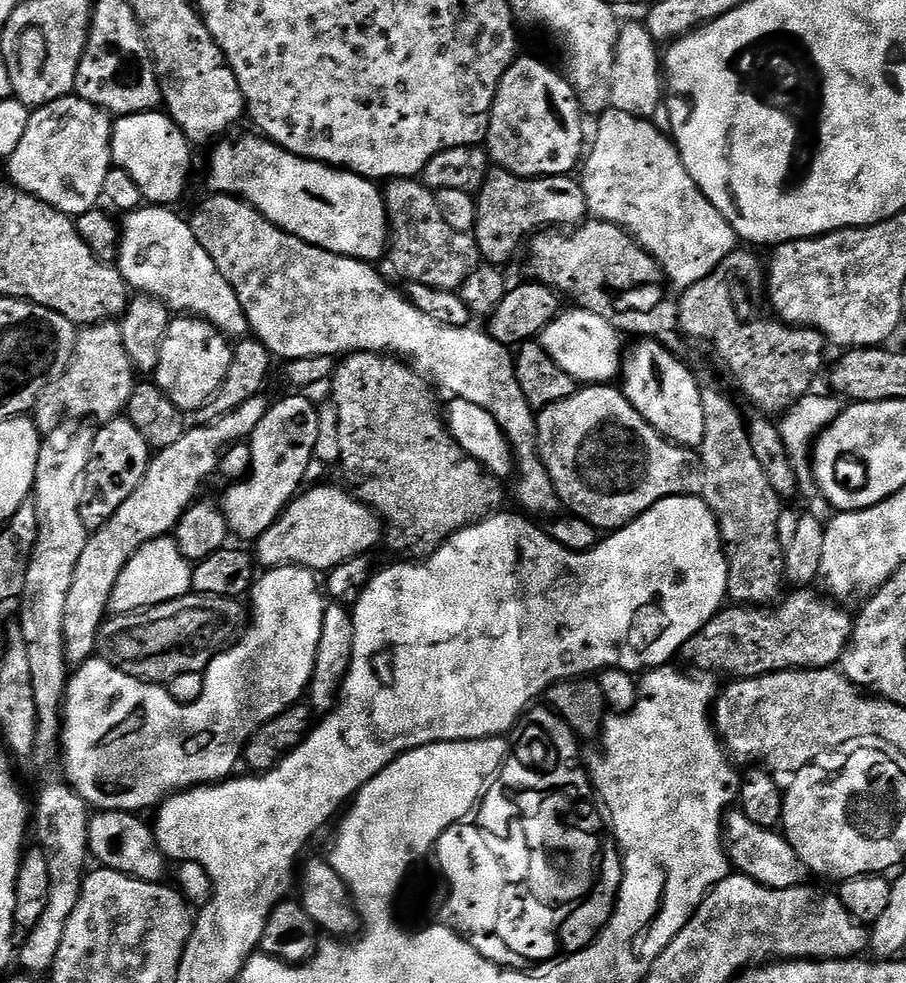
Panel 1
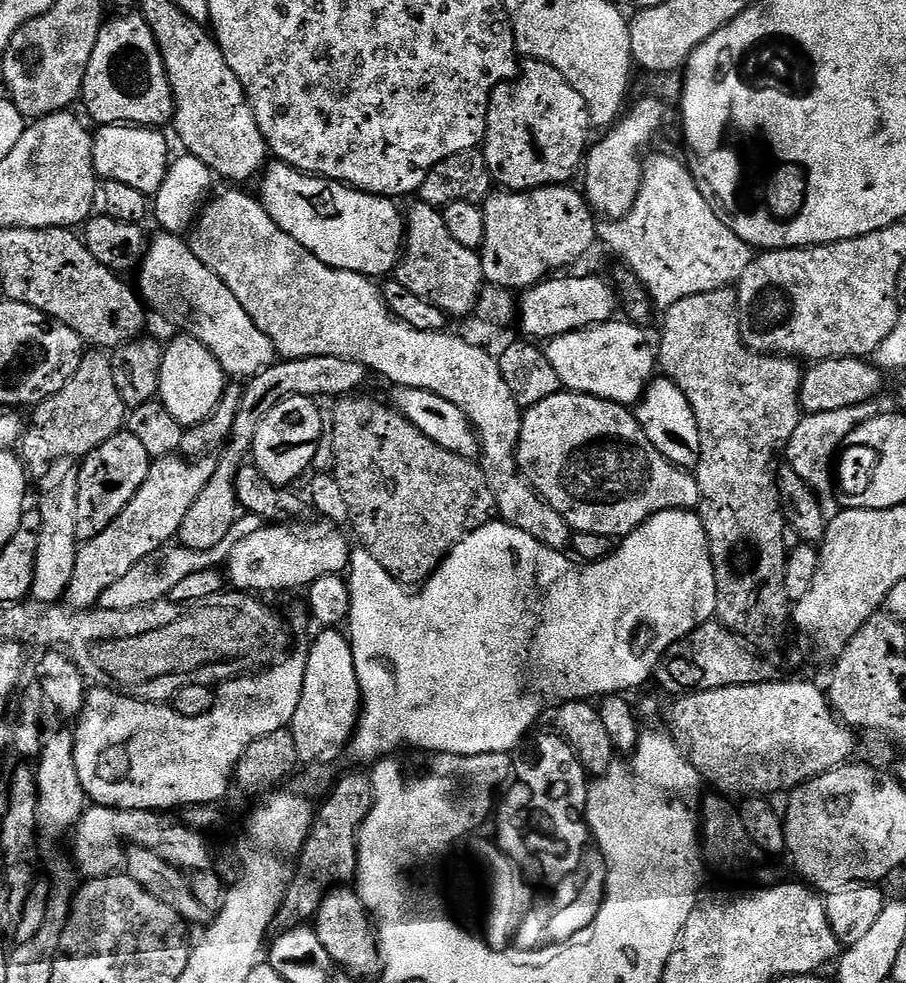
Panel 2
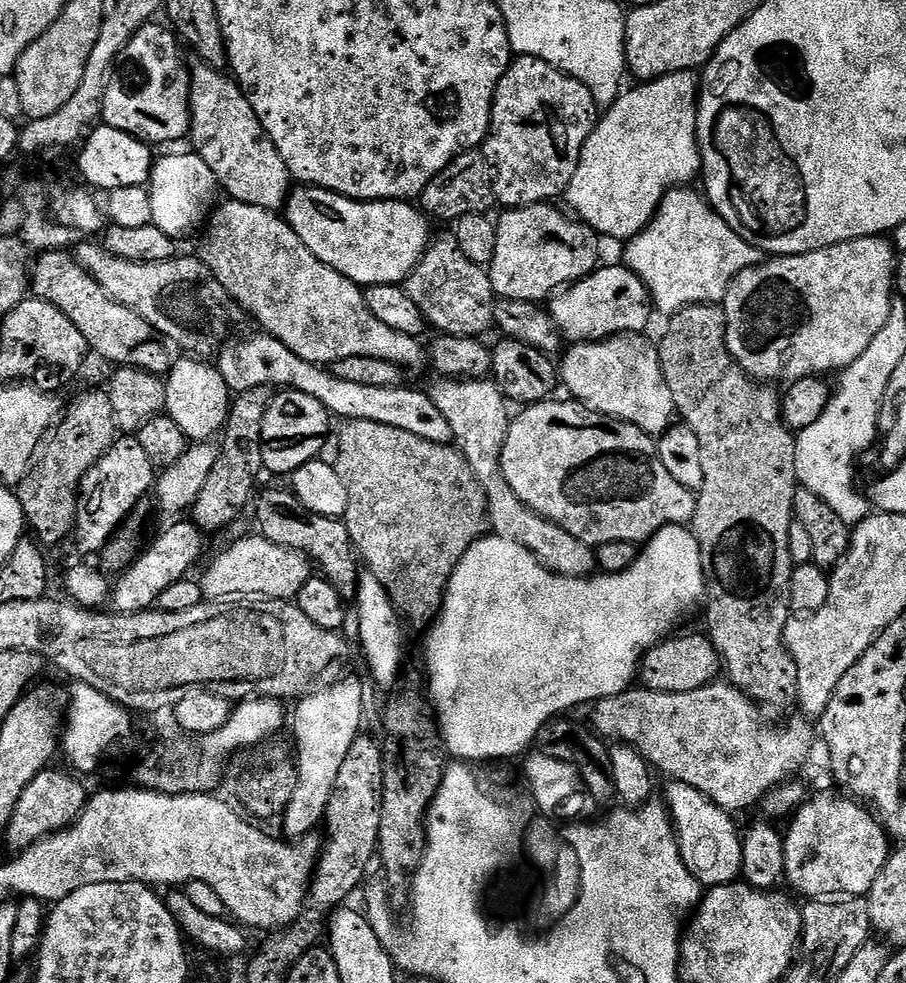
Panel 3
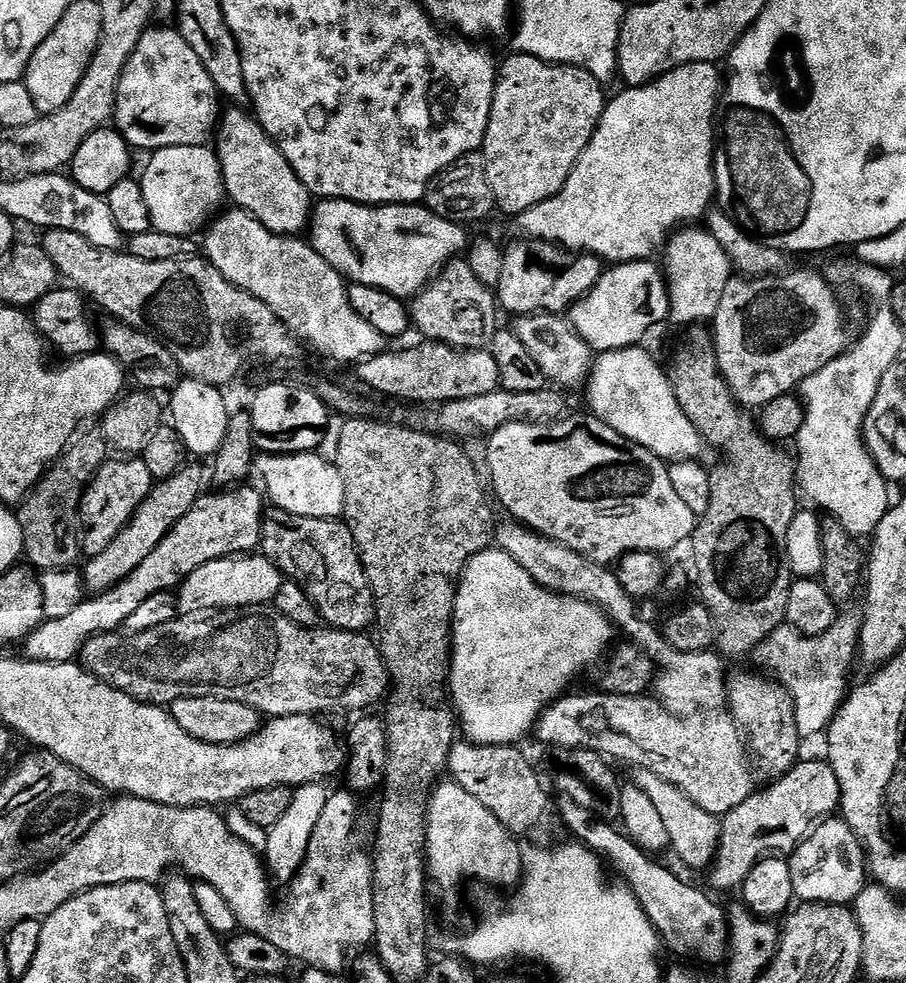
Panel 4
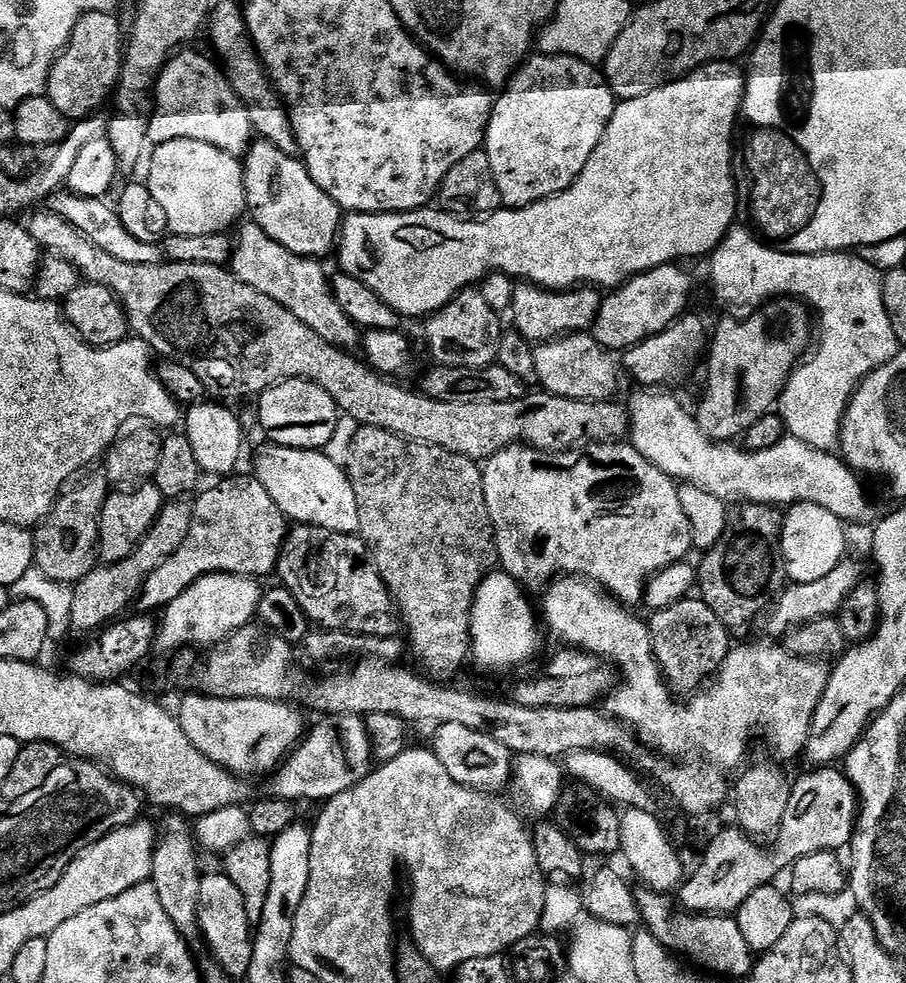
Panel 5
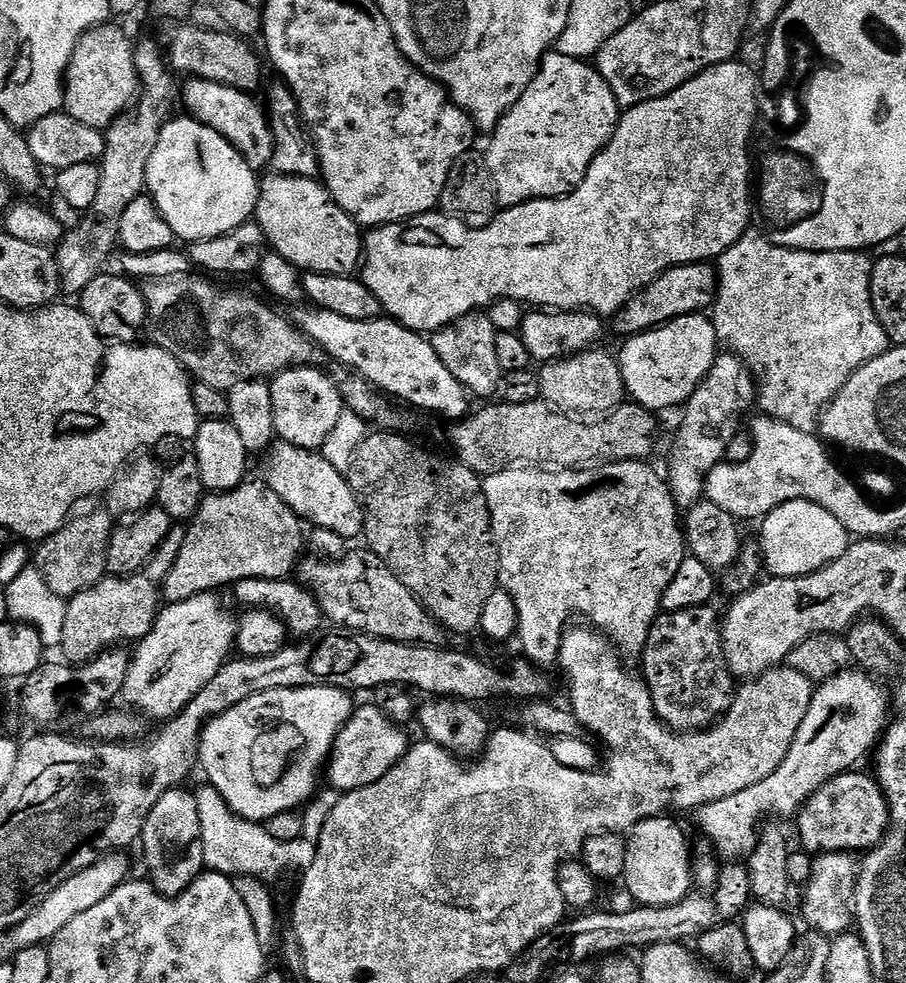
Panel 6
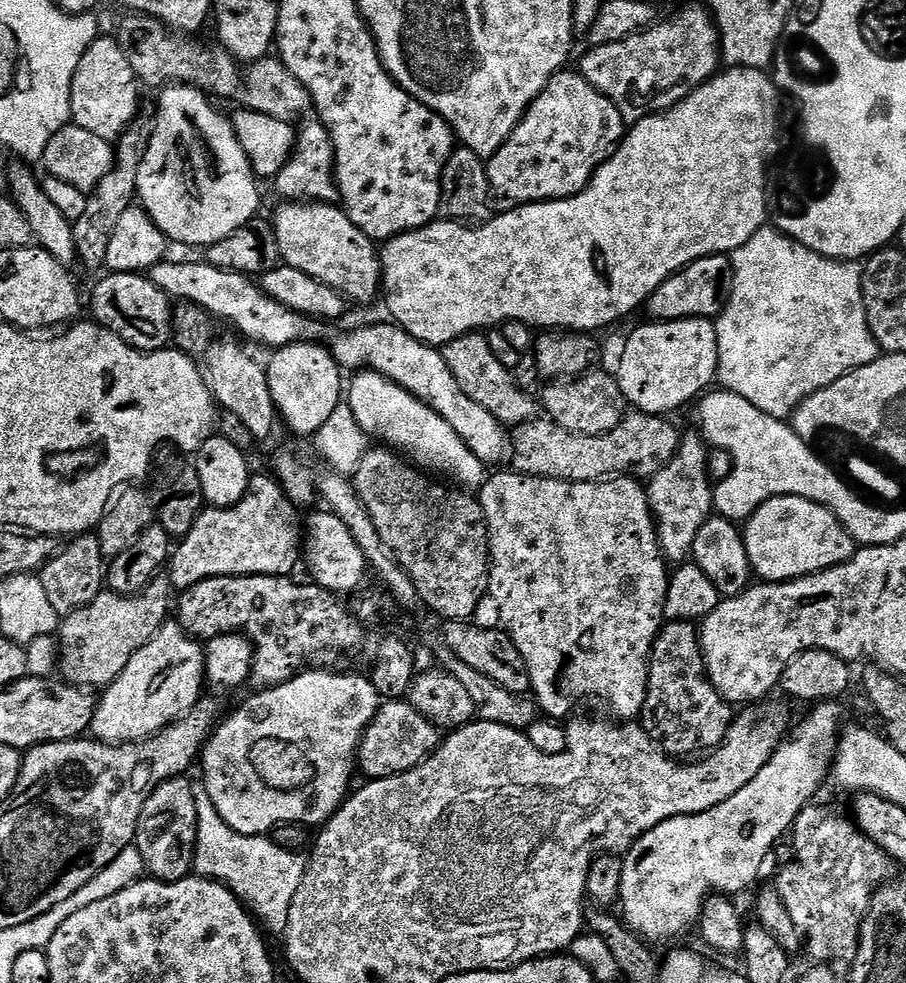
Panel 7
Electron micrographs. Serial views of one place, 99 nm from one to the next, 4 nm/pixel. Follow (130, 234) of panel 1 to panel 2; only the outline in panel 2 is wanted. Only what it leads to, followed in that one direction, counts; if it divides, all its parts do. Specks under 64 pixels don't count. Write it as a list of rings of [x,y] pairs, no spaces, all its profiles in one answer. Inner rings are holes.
[[[165,230],[159,234],[161,236],[153,235],[151,237],[138,269],[138,275],[140,275],[139,295],[150,304],[152,300],[153,306],[158,311],[169,312],[174,323],[181,324],[184,327],[181,329],[190,330],[191,335],[201,340],[218,358],[225,377],[251,378],[257,376],[262,370],[266,370],[271,364],[277,363],[278,353],[272,339],[266,334],[262,334],[262,330],[258,330],[258,326],[250,318],[250,314],[246,314],[246,310],[242,310],[242,302],[238,302],[238,298],[234,298],[234,294],[230,294],[226,282],[222,282],[222,278],[218,278],[218,274],[214,274],[214,270],[210,270],[210,266],[206,266],[192,253],[191,243],[187,239]],[[178,289],[184,290],[184,297],[178,296],[176,292]]]

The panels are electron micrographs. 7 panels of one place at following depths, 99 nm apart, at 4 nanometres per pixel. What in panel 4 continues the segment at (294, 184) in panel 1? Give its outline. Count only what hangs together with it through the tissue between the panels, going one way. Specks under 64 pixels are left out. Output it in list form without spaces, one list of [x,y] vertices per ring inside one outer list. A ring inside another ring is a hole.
[[[321,199],[319,203],[315,205],[312,214],[310,221],[310,233],[311,232],[312,237],[310,237],[310,243],[312,249],[322,258],[326,258],[326,262],[330,262],[330,266],[334,266],[334,270],[338,270],[341,276],[347,278],[351,283],[381,288],[382,290],[386,290],[386,294],[394,294],[401,298],[411,298],[418,295],[425,286],[431,284],[432,281],[440,275],[441,270],[443,270],[447,264],[457,259],[470,244],[470,237],[468,238],[467,234],[464,233],[467,231],[465,231],[461,225],[452,224],[446,218],[436,216],[427,206],[421,206],[420,204],[381,204],[379,206],[369,206],[367,204],[355,204],[349,200]]]

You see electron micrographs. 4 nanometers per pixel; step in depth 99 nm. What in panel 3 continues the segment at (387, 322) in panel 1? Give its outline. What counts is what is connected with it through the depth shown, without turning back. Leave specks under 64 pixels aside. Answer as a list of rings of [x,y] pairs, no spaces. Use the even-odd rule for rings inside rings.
[[[229,199],[227,203],[221,203],[207,221],[198,256],[214,274],[214,278],[222,282],[233,301],[239,307],[241,304],[264,327],[261,329],[267,335],[290,346],[290,350],[294,350],[298,358],[321,366],[330,366],[342,358],[361,356],[382,358],[408,369],[414,367],[423,356],[425,359],[425,349],[424,352],[420,349],[421,341],[414,336],[398,334],[398,330],[390,330],[390,326],[378,322],[378,318],[370,314],[370,306],[366,306],[364,288],[338,274],[338,270],[326,266],[326,262],[314,258],[314,254],[306,250],[302,238],[298,238],[283,215],[233,199]],[[440,378],[435,382],[437,384],[430,388],[431,398],[438,406],[438,410],[442,410],[442,414],[446,414],[446,418],[450,422],[455,447],[466,458],[470,470],[474,470],[476,480],[486,494],[488,499],[488,522],[491,531],[495,535],[510,538],[514,542],[526,546],[526,550],[530,550],[530,554],[537,556],[540,563],[552,572],[557,572],[563,576],[593,575],[597,571],[595,551],[589,545],[583,544],[578,538],[574,538],[574,534],[562,530],[562,526],[558,526],[554,522],[542,518],[534,510],[530,510],[530,506],[526,506],[522,502],[522,498],[518,498],[518,494],[514,494],[514,490],[510,490],[510,482],[506,482],[506,478],[502,474],[500,459],[502,458],[502,446],[506,442],[506,434],[510,423],[510,411],[508,412],[510,404],[509,401],[504,399],[504,395],[500,393],[499,386],[488,378],[463,380]]]

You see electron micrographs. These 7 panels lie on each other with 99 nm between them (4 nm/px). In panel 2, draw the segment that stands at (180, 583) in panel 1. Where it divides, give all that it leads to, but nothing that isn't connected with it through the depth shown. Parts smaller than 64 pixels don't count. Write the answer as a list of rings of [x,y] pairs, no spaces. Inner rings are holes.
[[[244,514],[234,522],[234,526],[230,526],[230,534],[226,534],[226,538],[222,538],[222,542],[218,542],[218,546],[214,546],[210,550],[190,550],[183,546],[169,547],[159,557],[160,564],[145,562],[134,566],[134,570],[130,570],[130,574],[126,574],[126,578],[121,578],[117,584],[110,586],[110,590],[106,590],[106,594],[102,594],[99,607],[106,610],[126,610],[127,608],[140,608],[143,604],[171,597],[174,586],[178,586],[178,582],[182,582],[182,578],[186,578],[186,574],[194,574],[194,570],[214,568],[221,562],[227,561],[229,554],[238,542],[242,542],[250,534],[265,527],[265,524],[266,521],[261,516]]]

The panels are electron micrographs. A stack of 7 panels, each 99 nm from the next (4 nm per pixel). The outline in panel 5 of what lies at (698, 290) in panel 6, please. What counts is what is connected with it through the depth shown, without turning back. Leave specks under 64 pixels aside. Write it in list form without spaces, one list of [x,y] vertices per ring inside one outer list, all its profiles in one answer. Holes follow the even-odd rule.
[[[675,263],[663,264],[649,272],[640,272],[619,288],[609,291],[600,301],[596,322],[590,332],[602,347],[620,354],[641,344],[646,338],[664,332],[685,315],[688,304],[688,287],[692,280]]]

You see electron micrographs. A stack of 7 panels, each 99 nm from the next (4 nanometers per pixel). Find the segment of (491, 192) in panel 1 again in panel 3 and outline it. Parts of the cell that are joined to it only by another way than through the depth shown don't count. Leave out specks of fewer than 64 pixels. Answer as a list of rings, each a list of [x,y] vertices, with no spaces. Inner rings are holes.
[[[549,202],[501,211],[500,220],[498,218],[495,221],[497,242],[493,260],[487,265],[488,277],[499,299],[514,298],[522,302],[540,304],[547,301],[553,294],[567,288],[569,284],[577,284],[582,278],[595,272],[601,263],[600,243],[602,240],[598,233],[583,220],[573,218],[563,207],[560,209],[555,208],[556,206],[555,203]]]

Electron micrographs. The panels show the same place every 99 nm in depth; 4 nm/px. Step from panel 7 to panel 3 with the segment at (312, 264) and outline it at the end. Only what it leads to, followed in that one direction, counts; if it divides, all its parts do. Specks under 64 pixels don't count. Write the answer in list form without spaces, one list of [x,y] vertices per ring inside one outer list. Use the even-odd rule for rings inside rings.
[[[203,62],[193,63],[190,71],[192,74],[192,85],[190,86],[190,110],[192,111],[190,141],[192,140],[193,146],[191,145],[191,147],[194,149],[195,155],[200,156],[202,162],[206,162],[206,166],[210,166],[210,170],[214,170],[214,178],[216,179],[217,185],[219,185],[223,191],[225,188],[225,190],[229,192],[227,195],[231,197],[231,199],[237,200],[238,202],[246,202],[250,206],[265,208],[268,212],[279,213],[288,203],[288,193],[290,191],[288,167],[286,166],[286,162],[282,162],[282,154],[278,154],[278,150],[274,146],[272,139],[264,133],[262,122],[258,122],[258,114],[254,114],[254,106],[250,106],[246,94],[227,71],[219,68],[211,68],[209,64]]]

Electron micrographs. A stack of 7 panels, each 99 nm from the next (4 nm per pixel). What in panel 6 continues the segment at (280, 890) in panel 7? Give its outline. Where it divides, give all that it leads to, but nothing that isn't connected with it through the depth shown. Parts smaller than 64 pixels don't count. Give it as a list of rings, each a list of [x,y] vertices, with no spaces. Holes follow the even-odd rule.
[[[215,794],[201,795],[200,823],[204,841],[204,863],[211,871],[220,872],[229,878],[251,876],[263,882],[271,882],[287,872],[299,873],[314,862],[316,840],[301,838],[294,842],[278,842],[266,834],[263,823],[244,820],[229,810],[224,799]]]

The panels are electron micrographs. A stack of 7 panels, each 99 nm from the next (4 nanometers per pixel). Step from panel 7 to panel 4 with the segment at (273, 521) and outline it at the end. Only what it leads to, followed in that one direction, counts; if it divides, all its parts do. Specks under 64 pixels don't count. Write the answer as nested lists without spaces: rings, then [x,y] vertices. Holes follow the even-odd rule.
[[[236,486],[231,490],[215,490],[200,495],[190,514],[186,514],[186,518],[182,518],[178,526],[174,526],[174,530],[170,530],[170,534],[158,542],[156,549],[139,564],[134,574],[106,592],[81,599],[68,611],[66,618],[45,619],[40,627],[35,628],[22,642],[23,659],[71,664],[87,640],[104,632],[123,629],[126,618],[130,618],[130,614],[134,614],[142,602],[147,602],[153,594],[179,589],[184,579],[198,570],[198,566],[206,566],[206,562],[214,562],[218,558],[255,553],[260,546],[266,500],[260,492],[261,497],[248,487]]]

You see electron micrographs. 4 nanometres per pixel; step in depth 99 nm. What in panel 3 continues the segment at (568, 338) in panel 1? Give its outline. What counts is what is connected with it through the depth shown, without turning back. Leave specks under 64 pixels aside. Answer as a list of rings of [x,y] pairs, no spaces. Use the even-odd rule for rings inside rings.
[[[621,334],[607,340],[573,343],[569,347],[572,349],[563,353],[564,361],[559,361],[558,376],[563,387],[565,384],[573,392],[569,393],[593,412],[630,422],[656,438],[673,427],[677,411],[670,386],[666,386],[662,374],[660,349],[646,337],[644,334]]]

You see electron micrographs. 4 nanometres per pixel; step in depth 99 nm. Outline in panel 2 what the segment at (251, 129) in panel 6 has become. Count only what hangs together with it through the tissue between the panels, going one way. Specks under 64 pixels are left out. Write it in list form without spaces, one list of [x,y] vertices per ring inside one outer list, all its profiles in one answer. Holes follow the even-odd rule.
[[[139,11],[116,15],[120,16],[105,19],[98,42],[94,42],[94,54],[90,54],[90,66],[86,66],[82,105],[100,126],[135,124],[163,129],[163,124],[173,123],[176,103],[154,30]]]

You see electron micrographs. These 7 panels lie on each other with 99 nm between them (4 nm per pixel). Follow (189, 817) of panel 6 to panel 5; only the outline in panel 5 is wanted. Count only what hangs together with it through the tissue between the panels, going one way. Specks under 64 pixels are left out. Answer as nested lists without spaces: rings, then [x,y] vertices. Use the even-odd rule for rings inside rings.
[[[168,814],[165,817],[165,820],[159,821],[158,824],[150,882],[158,894],[158,902],[162,902],[162,910],[166,910],[166,918],[170,918],[170,922],[186,941],[199,941],[202,936],[199,922],[199,886],[202,870],[196,861],[196,844],[192,841],[192,828],[188,825],[191,823],[179,814]]]

